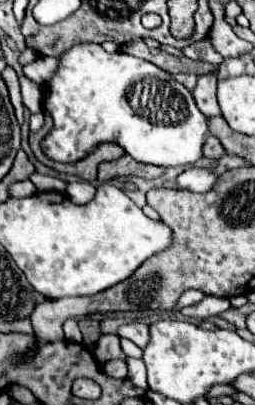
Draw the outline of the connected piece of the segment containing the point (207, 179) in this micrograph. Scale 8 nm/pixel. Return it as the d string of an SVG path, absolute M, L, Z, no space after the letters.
M190 167L176 177L176 183L180 189L190 189L198 193L208 191L208 187L212 187L214 181L216 181L216 175L210 169L196 169L196 167Z

